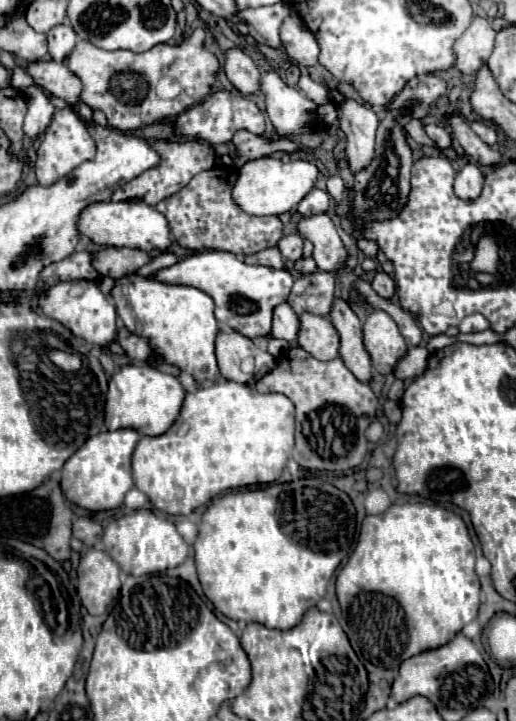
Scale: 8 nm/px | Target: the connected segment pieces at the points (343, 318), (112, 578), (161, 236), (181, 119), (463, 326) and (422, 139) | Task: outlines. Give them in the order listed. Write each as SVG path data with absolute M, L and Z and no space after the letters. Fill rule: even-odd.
M335 301L333 313L329 315L335 329L341 335L341 349L339 357L343 359L345 367L361 381L369 383L371 375L371 357L363 345L363 325L359 317L351 311L347 301Z
M87 549L77 567L77 593L91 615L105 613L107 605L119 595L119 565L99 549Z
M103 201L97 205L89 205L89 209L81 213L79 229L93 243L103 245L103 247L109 247L109 245L111 247L131 247L131 249L153 253L153 251L167 251L173 243L169 221L155 207L143 201L123 201L123 203Z
M217 91L209 95L203 103L197 103L177 115L173 123L173 133L185 139L201 139L211 145L229 143L237 131L251 131L251 133L263 133L265 131L265 115L261 109L251 101L249 97L237 93L237 91Z
M473 313L473 315L467 315L461 323L459 323L459 329L461 333L473 333L473 331L485 331L489 329L489 321L479 315L479 313Z
M417 119L409 121L409 123L405 125L405 131L407 131L407 133L409 133L409 137L413 137L419 145L433 145L433 141L427 137L427 133L425 133L425 129L423 129L421 121L417 121Z

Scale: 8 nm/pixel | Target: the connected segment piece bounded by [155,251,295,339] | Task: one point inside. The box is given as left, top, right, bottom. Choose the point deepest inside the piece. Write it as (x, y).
(246, 295)

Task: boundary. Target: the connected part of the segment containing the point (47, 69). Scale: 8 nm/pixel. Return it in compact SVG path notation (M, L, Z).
M53 59L45 61L31 61L25 65L25 71L31 75L35 85L45 89L47 93L65 99L67 103L75 105L81 93L81 83L79 77L69 73L69 69L63 63L57 63Z

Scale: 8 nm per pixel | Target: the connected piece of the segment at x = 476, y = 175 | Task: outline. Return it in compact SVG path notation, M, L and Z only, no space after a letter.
M467 163L455 177L455 195L459 199L475 199L483 189L483 173L477 165Z

